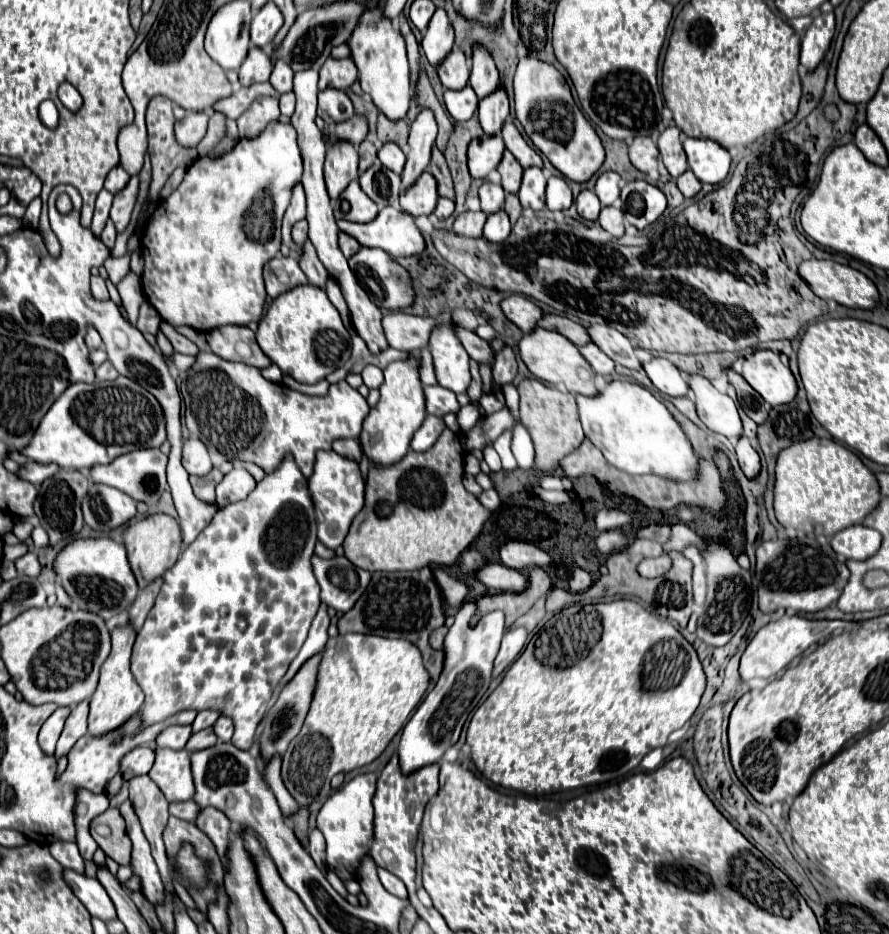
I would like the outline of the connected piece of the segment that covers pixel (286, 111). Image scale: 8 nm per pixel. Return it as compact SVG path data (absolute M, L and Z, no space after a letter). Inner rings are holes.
M292 92L282 94L282 96L280 96L280 112L282 112L284 116L292 116L292 114L294 114L294 102L296 102L296 98L294 98Z

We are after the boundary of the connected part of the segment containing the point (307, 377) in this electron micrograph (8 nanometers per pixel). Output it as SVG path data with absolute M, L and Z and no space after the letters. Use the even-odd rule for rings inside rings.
M302 284L280 294L260 320L256 340L264 354L278 364L284 374L290 374L302 384L316 384L344 366L350 358L350 334L344 328L338 310L328 300L326 292L312 284Z

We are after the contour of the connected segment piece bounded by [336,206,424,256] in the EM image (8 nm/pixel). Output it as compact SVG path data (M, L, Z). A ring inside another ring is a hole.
M386 206L380 210L378 218L374 222L368 222L368 224L352 224L346 220L336 220L336 224L342 232L350 234L364 248L382 248L384 252L388 252L392 256L414 256L414 254L420 254L424 250L424 238L420 234L420 230L416 228L414 218L410 214L406 216L406 212L402 212L400 208Z

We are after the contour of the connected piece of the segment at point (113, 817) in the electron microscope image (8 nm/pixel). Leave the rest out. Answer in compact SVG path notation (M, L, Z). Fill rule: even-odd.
M108 808L104 814L94 818L94 822L90 826L90 834L98 842L98 846L104 850L104 854L108 858L116 860L120 866L128 866L132 846L130 846L130 838L126 836L124 818L122 818L122 814L118 814L118 808ZM96 824L106 824L108 826L108 834L100 836L94 830Z

